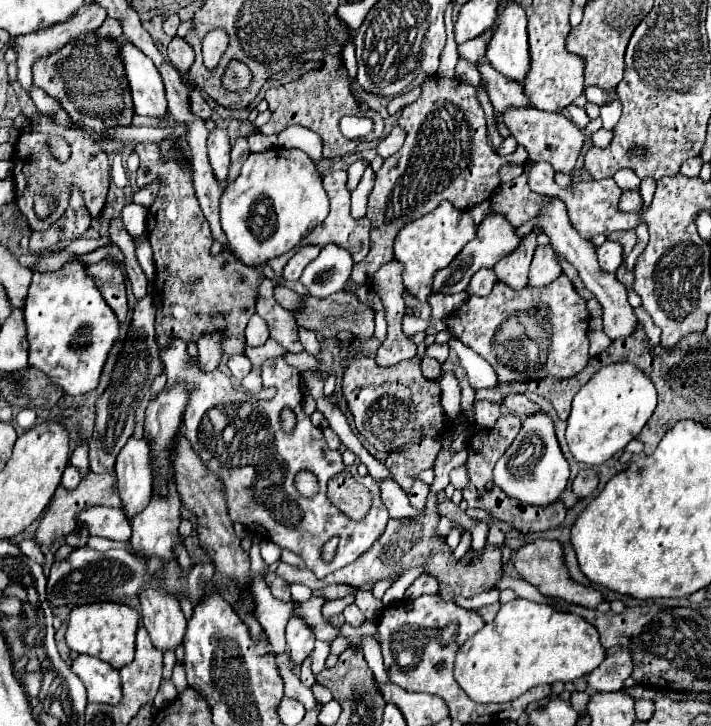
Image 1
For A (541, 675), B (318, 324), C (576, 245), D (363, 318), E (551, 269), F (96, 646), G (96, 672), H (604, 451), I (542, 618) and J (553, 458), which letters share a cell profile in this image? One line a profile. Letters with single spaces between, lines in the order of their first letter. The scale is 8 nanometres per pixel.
A I
B D
C
E
F
G
H
J

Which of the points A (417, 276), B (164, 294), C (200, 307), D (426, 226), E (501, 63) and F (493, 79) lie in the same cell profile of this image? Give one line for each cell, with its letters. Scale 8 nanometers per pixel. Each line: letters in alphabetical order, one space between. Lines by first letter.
A D
B C
E
F

